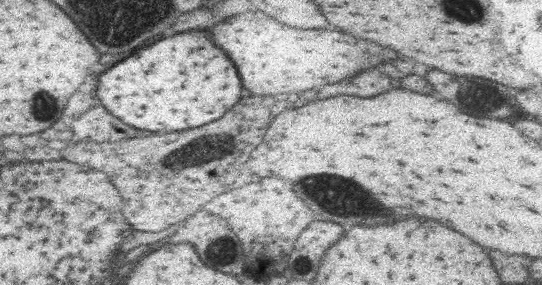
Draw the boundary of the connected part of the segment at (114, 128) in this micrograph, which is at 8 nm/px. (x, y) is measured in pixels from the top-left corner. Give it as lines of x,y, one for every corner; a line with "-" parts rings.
93,107
87,115
81,115
77,131
79,131
77,133
79,139
91,139
91,141
118,142
141,135
141,131
125,125
123,121
117,121
103,107

